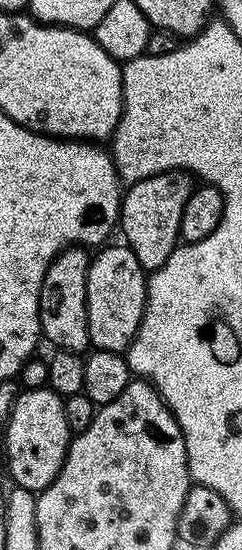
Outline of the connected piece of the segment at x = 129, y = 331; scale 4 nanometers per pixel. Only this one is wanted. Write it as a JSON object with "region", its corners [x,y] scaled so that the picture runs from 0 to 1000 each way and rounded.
{"region":[[[488,442],[463,453],[426,449],[405,455],[409,467],[380,465],[360,496],[360,580],[372,625],[393,635],[508,642],[558,616],[574,589],[591,584],[591,565],[607,545],[599,493],[574,475],[541,462],[521,444]]]}

